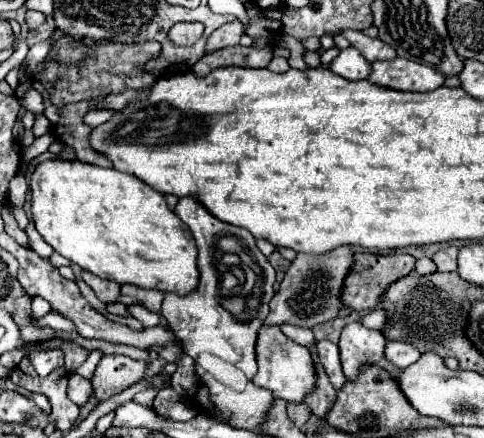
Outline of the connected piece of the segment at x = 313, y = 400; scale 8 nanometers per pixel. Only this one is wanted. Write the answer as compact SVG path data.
M313 349L311 355L313 355L313 361L315 361L319 379L317 379L317 389L309 395L309 399L305 399L305 403L309 405L311 413L313 413L317 419L325 419L327 413L331 411L331 407L333 407L333 401L337 399L337 393L333 391L333 387L331 387L331 383L329 383L329 377L325 375L323 367L319 365L319 359L317 359L315 349Z

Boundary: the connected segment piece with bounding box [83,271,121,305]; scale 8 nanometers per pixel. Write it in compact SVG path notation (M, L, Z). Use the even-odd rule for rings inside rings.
M83 271L83 281L93 289L93 293L97 295L99 301L103 301L105 305L111 305L111 303L117 303L119 301L119 285L113 283L113 281L107 281L107 279L97 279L95 275Z

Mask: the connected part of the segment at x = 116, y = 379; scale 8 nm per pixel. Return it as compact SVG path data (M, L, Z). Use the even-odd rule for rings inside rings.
M105 355L97 365L97 371L91 379L93 393L105 401L115 393L121 393L129 385L141 381L145 371L145 361L129 359L123 355Z

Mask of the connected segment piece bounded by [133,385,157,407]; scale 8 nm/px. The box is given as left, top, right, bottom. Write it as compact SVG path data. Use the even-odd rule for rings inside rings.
M149 385L147 389L143 389L141 393L137 393L133 399L137 401L137 403L141 403L141 405L147 405L147 407L151 407L153 405L153 399L155 399L155 395L157 395L157 389L153 387L153 385Z

